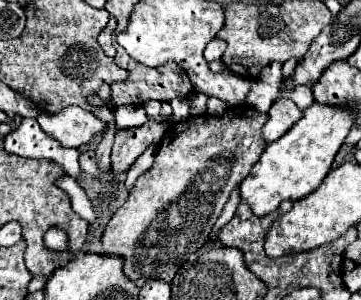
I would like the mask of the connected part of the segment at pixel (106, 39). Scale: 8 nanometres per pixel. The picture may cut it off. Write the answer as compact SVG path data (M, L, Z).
M110 16L108 26L106 26L106 28L100 32L100 36L98 36L98 44L102 46L102 50L104 50L106 56L110 56L110 58L116 56L116 48L112 46L112 34L114 34L114 30L116 30L116 18Z

